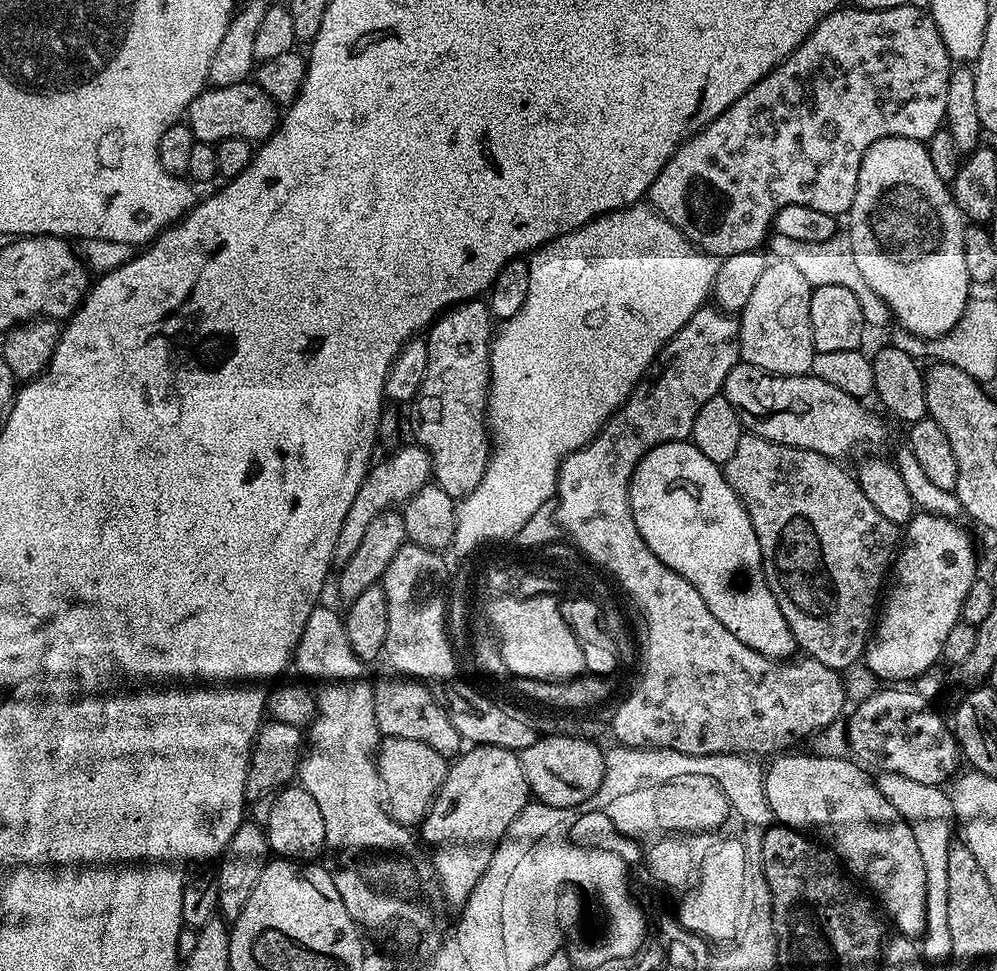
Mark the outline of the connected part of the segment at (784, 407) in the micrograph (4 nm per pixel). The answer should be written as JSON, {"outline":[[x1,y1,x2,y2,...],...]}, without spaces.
{"outline":[[738,362,726,374,722,395,734,406,741,425,751,435,791,448,814,450,837,462,859,448,876,448,884,440,883,422,867,412,857,397,842,394,830,382,811,374,775,376,758,366]]}

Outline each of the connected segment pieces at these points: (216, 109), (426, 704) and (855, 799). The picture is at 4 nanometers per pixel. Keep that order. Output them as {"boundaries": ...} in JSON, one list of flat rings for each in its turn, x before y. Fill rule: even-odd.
{"boundaries":[[[254,82,226,86,209,87,199,92,186,113,188,129,202,144,220,144,226,138,242,138,253,142,263,142,273,136,278,127,278,106]],[[392,678,375,685,374,718,378,718,381,737,410,738,410,742,426,742,430,750,438,750,446,758,452,758,461,751,462,741,458,730,454,730,452,718,445,705,432,697,427,683,415,678]],[[810,752,798,753,777,755,773,759,775,761,765,769,764,799,771,807,773,817,783,827,803,832,812,830,817,833,814,834,819,839,824,838,827,847,843,867,859,883,864,882,863,887,875,897,878,904,880,899,879,907,882,912,884,907,883,915,892,919,892,924,896,927,893,929,901,936,923,937,926,926,926,870,922,867,922,857,918,855,918,842,914,842,910,826,907,826,898,810,883,797,869,771,853,759,817,756]]]}

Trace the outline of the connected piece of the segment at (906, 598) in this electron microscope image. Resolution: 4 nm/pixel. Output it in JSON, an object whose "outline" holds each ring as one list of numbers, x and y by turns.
{"outline":[[921,511,903,529,902,543,894,556,896,585,887,589,878,623,862,657,877,681,914,681,941,659,946,634,961,623,962,602,978,572,972,540,956,523,947,516]]}

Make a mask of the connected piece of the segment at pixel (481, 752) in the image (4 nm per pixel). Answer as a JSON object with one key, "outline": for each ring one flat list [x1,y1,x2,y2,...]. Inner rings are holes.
{"outline":[[485,744,467,750,449,763,444,785,418,828,423,843,430,849,435,875,444,883,444,900,456,910,463,909,474,886,486,874,486,866,490,866,490,858,506,830,530,802,526,774,522,774,517,753]]}

